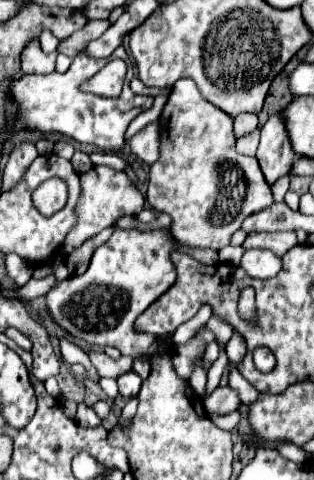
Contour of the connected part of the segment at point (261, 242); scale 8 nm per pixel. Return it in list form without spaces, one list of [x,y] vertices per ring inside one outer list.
[[[286,231],[286,233],[250,233],[248,239],[244,241],[244,249],[268,249],[272,253],[276,253],[278,257],[286,255],[292,247],[298,245],[296,233],[294,231]]]

